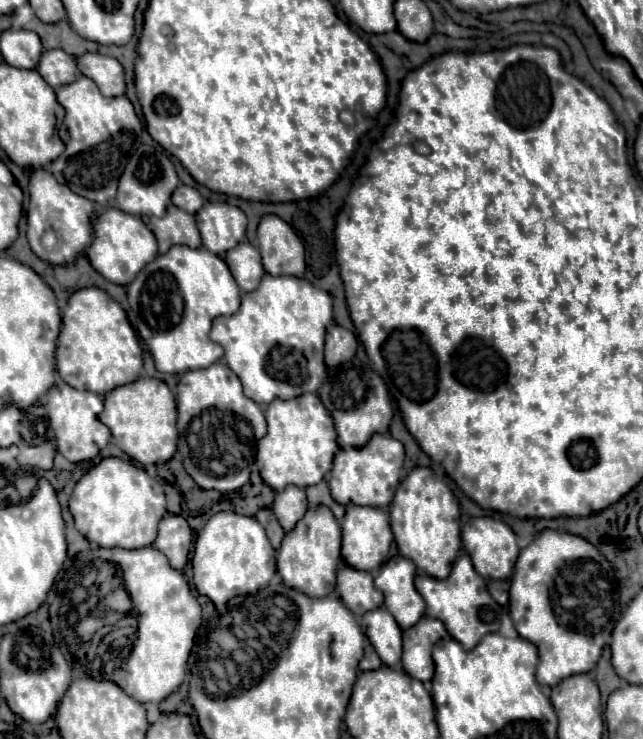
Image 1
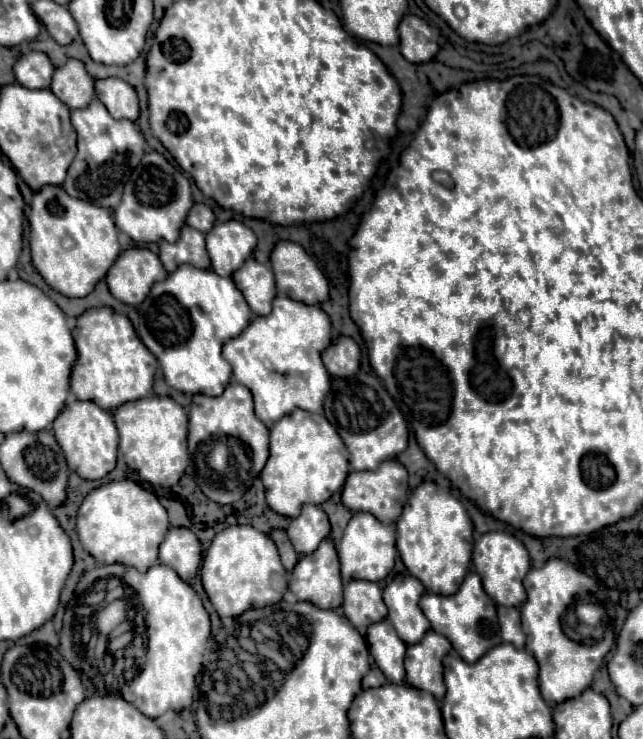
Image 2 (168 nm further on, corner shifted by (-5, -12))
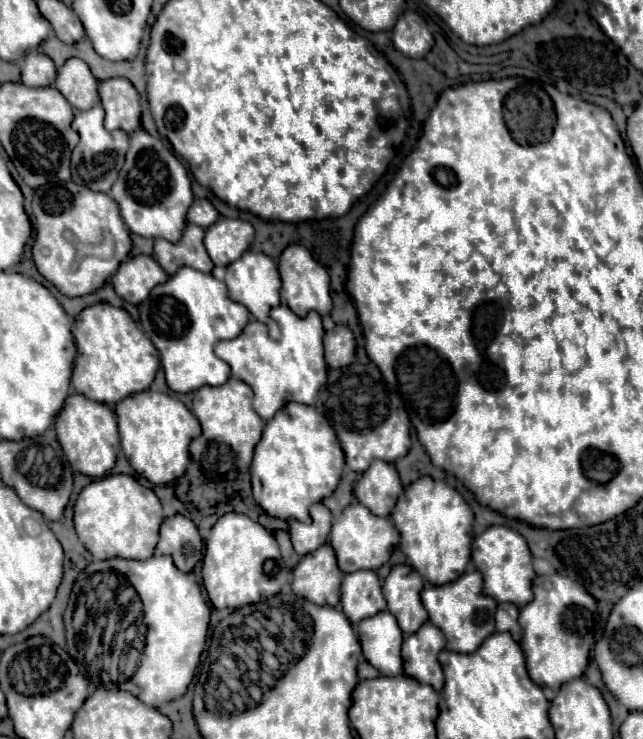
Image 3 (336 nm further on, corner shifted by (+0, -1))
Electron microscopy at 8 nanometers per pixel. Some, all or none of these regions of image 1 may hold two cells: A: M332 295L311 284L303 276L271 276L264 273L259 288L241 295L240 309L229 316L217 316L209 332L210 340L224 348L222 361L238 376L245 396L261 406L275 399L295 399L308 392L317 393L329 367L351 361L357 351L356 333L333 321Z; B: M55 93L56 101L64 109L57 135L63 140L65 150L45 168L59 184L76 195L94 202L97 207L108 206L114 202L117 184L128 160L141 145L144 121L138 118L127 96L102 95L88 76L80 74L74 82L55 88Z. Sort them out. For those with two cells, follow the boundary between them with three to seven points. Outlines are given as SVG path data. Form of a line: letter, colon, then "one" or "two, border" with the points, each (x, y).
A: two, border (332, 320), (325, 329), (322, 351), (323, 362), (328, 367)
B: one

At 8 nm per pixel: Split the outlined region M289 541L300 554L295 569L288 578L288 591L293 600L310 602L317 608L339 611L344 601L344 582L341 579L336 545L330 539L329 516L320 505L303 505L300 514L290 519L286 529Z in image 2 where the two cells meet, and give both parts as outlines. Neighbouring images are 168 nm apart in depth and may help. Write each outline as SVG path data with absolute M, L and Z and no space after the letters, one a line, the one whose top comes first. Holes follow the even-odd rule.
M303 505L300 514L290 519L286 533L300 556L309 555L317 550L321 541L330 539L329 516L320 505Z
M331 539L319 543L315 552L300 556L288 578L288 591L293 600L310 602L317 608L339 611L344 601L344 582L341 579L339 557Z

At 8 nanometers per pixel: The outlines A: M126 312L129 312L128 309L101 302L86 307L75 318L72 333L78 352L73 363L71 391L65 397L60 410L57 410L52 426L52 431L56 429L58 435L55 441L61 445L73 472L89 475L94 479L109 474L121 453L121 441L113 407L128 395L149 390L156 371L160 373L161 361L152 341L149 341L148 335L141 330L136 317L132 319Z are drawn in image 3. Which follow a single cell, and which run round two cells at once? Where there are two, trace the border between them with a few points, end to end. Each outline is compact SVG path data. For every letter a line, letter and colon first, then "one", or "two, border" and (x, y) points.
A: two, border (71, 391), (83, 394), (93, 400), (104, 402), (112, 407)

